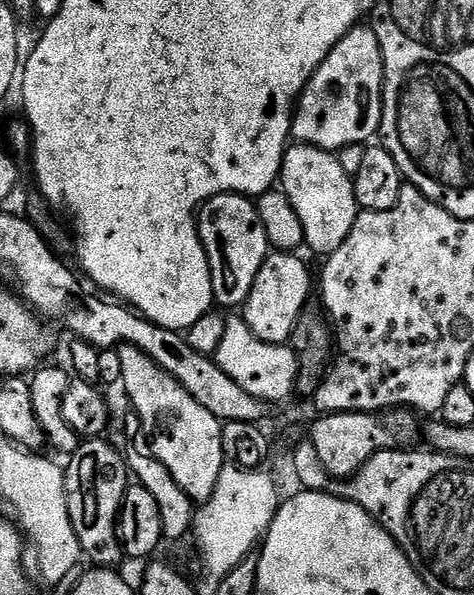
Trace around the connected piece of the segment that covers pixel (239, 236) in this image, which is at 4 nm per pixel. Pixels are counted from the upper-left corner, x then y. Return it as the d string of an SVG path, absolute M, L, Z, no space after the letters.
M218 194L208 199L196 218L201 253L208 256L215 303L241 307L272 247L260 224L258 207L244 194Z

